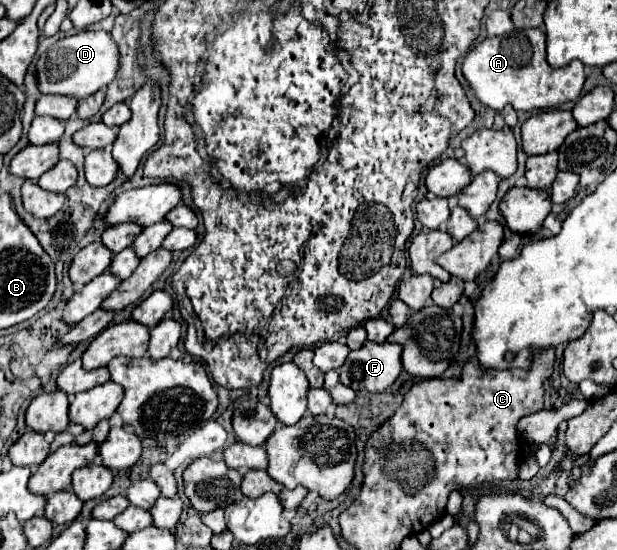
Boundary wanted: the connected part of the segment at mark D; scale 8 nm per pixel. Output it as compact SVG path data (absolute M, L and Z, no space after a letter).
M80 30L74 36L58 40L46 52L40 54L36 62L36 82L42 94L60 94L60 96L40 96L34 110L36 116L52 116L62 122L68 120L76 112L78 98L90 96L100 88L106 88L108 82L116 78L116 70L118 70L118 46L108 32Z

